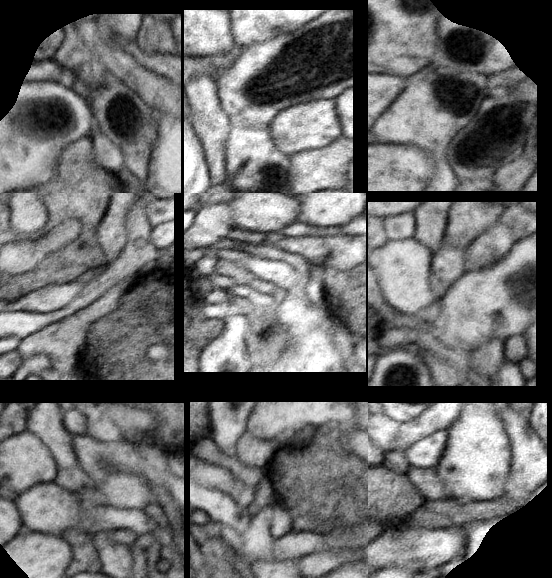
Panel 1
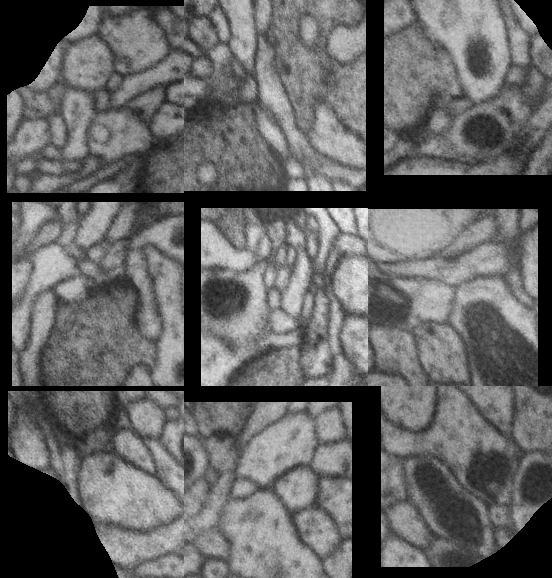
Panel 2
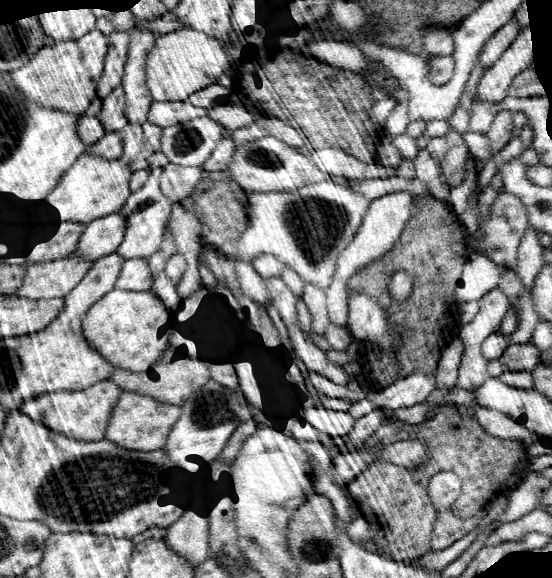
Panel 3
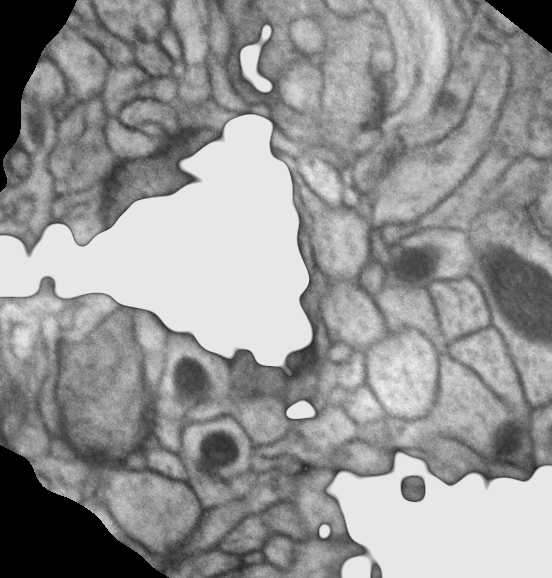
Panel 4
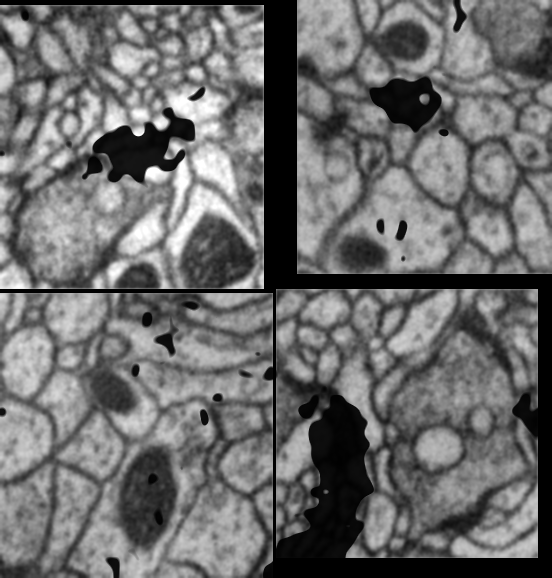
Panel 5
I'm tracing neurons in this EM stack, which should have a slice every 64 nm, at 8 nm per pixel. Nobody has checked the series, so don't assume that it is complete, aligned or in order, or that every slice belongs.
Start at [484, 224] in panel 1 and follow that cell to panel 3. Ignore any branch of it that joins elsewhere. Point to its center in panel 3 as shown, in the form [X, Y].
[58, 279]

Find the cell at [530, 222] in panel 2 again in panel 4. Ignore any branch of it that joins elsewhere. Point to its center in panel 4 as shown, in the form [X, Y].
[544, 141]

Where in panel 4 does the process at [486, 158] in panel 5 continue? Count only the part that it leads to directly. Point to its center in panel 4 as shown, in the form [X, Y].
[370, 465]

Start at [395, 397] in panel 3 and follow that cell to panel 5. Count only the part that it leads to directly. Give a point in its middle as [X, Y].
[355, 386]

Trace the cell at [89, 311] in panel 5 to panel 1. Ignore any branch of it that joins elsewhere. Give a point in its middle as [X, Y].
[259, 208]

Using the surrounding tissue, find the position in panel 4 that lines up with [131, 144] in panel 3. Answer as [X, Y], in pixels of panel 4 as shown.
[261, 498]

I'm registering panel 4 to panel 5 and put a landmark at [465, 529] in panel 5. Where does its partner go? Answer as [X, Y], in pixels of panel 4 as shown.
[379, 112]

